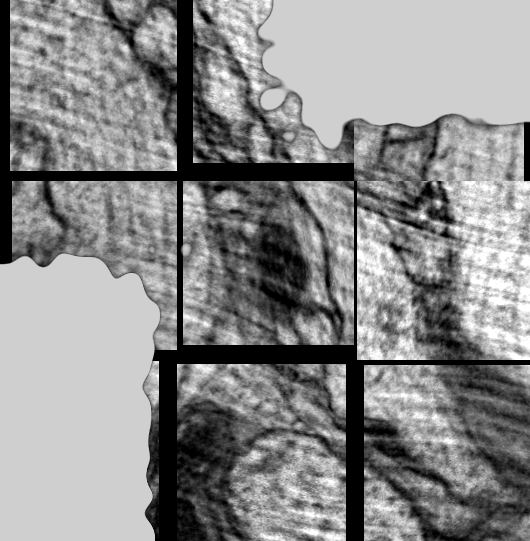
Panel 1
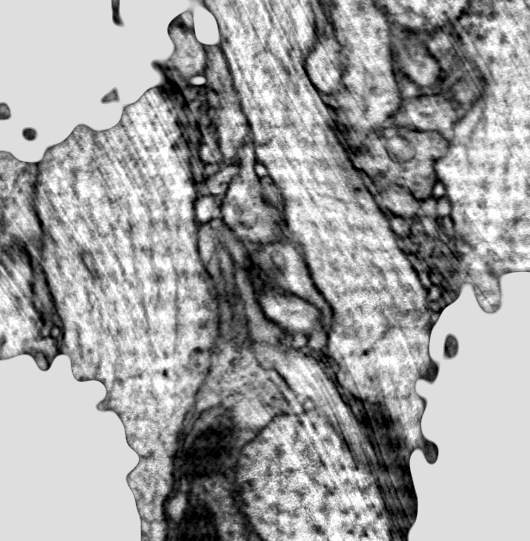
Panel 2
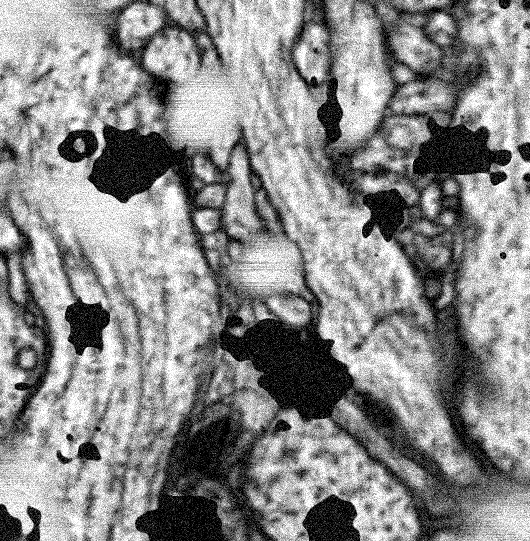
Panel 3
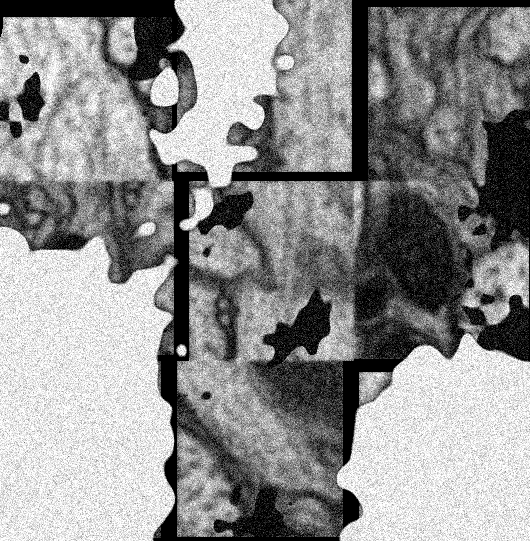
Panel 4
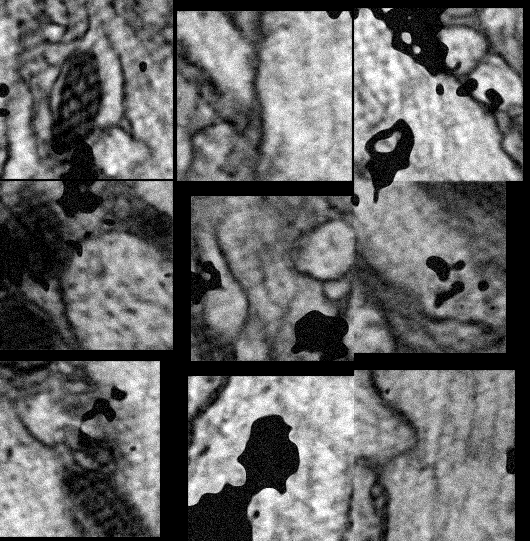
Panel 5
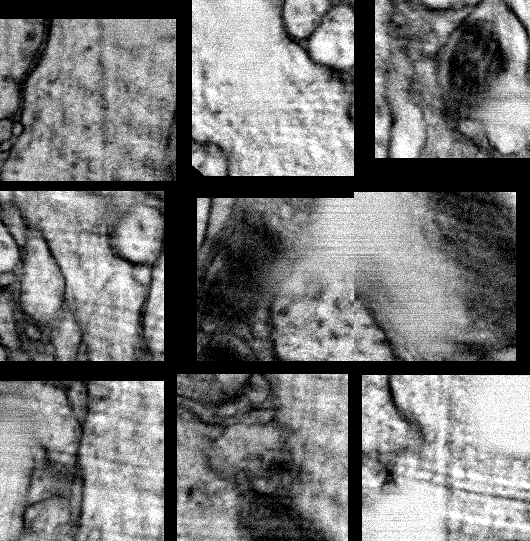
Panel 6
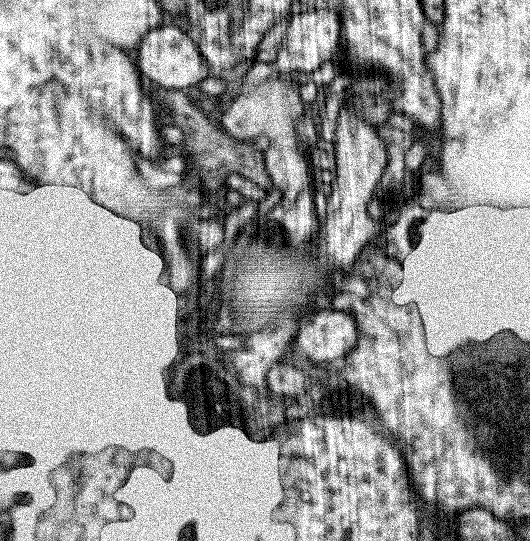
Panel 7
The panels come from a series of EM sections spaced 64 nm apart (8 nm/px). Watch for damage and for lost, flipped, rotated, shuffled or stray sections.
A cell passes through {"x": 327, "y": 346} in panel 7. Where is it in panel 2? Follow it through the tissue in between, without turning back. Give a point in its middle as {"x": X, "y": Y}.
{"x": 294, "y": 314}

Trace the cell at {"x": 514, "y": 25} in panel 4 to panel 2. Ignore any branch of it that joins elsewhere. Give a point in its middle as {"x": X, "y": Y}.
{"x": 325, "y": 67}

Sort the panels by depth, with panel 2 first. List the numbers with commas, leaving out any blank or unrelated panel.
2, 3, 1, 6, 5, 4, 7

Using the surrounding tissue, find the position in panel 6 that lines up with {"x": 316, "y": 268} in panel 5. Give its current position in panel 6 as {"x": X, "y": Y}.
{"x": 126, "y": 249}

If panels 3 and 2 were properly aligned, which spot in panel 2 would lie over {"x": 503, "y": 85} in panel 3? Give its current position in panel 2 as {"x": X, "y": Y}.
{"x": 497, "y": 105}

